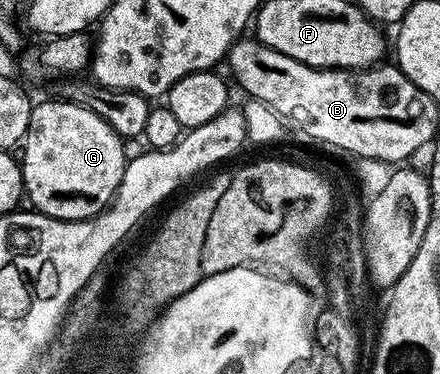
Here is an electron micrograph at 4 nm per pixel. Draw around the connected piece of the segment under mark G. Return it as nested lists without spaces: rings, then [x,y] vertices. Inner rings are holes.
[[[62,98],[62,100],[46,100],[43,104],[35,103],[31,110],[31,121],[28,122],[28,128],[24,139],[20,144],[20,167],[22,170],[22,187],[24,189],[24,196],[27,201],[31,200],[33,211],[42,212],[46,216],[51,216],[57,220],[80,220],[88,221],[93,216],[97,216],[100,212],[105,212],[110,201],[118,192],[120,182],[124,178],[124,170],[128,163],[125,156],[125,146],[123,137],[119,136],[117,132],[112,130],[112,126],[104,118],[100,118],[92,110],[88,110],[82,104],[73,104],[69,98]]]

